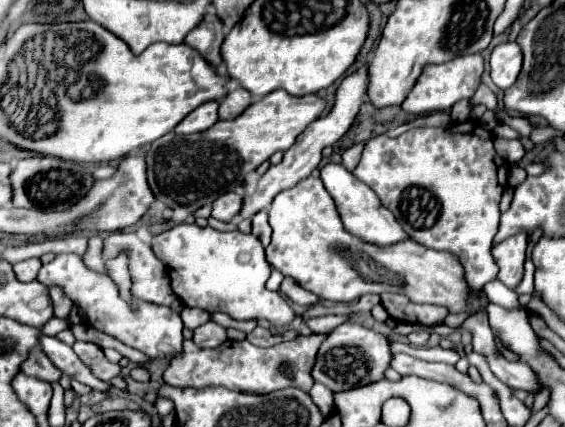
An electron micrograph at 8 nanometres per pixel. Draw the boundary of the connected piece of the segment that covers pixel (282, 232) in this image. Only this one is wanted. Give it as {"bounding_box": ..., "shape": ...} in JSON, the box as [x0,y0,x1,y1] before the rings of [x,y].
{"bounding_box":[267,175,469,313],"shape":[[[309,175],[293,189],[281,191],[271,207],[273,237],[267,253],[267,263],[295,279],[303,289],[329,301],[355,301],[365,293],[403,293],[417,303],[433,303],[449,307],[449,313],[465,311],[469,285],[463,277],[463,267],[449,253],[425,249],[413,239],[399,241],[391,247],[367,243],[345,231],[331,195],[325,191],[317,175]]]}

